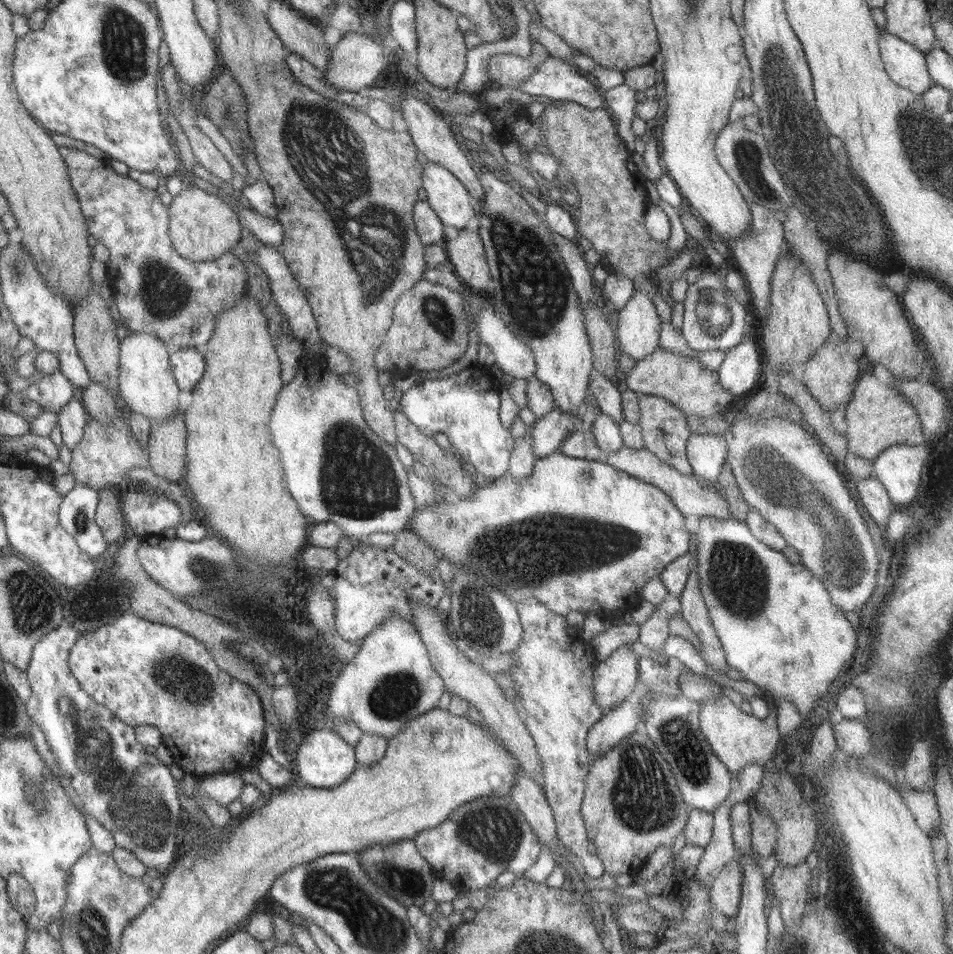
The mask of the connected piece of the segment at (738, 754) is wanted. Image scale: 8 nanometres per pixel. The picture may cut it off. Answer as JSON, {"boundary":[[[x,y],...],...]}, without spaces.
{"boundary":[[[723,694],[700,702],[700,728],[705,734],[714,755],[734,775],[740,774],[744,768],[758,764],[768,767],[778,753],[781,739],[778,731],[778,708],[774,704],[768,720],[758,720],[753,715],[742,712],[734,697]]]}

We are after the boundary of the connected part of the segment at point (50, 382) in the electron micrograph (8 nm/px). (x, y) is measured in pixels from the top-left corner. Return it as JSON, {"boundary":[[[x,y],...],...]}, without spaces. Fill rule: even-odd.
{"boundary":[[[59,370],[44,375],[25,390],[26,398],[38,402],[46,411],[58,413],[72,399],[75,386]]]}

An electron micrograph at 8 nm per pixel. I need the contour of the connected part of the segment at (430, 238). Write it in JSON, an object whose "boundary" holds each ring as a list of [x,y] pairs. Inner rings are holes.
{"boundary":[[[418,200],[413,208],[413,222],[420,242],[425,246],[434,244],[443,247],[446,237],[442,222],[429,206],[428,201]]]}

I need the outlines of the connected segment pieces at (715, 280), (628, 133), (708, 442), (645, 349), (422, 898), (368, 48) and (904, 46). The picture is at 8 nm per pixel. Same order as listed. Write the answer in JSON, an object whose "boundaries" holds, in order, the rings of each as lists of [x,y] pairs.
{"boundaries":[[[[706,272],[697,282],[689,285],[684,305],[682,336],[696,354],[710,351],[728,352],[737,346],[747,328],[746,309],[735,301],[734,294],[726,287],[718,273]]],[[[624,84],[611,88],[604,94],[605,108],[617,121],[618,135],[624,140],[631,151],[634,151],[636,135],[631,129],[632,119],[635,117],[636,91]]],[[[691,434],[687,442],[687,459],[693,476],[706,487],[719,488],[722,464],[727,462],[727,442],[717,434]]],[[[636,288],[624,308],[611,312],[611,318],[619,352],[636,361],[659,348],[661,320],[648,292]]],[[[412,839],[399,840],[392,844],[373,844],[358,851],[360,863],[371,880],[388,896],[395,897],[405,907],[415,904],[421,907],[431,898],[432,887],[438,876],[426,859],[418,852]]],[[[345,33],[331,50],[329,69],[324,72],[326,80],[339,91],[358,93],[360,89],[370,86],[378,78],[378,74],[386,66],[384,55],[382,46],[372,37],[363,33]]],[[[886,31],[878,40],[885,71],[897,85],[917,95],[926,92],[933,85],[924,51]]]]}

